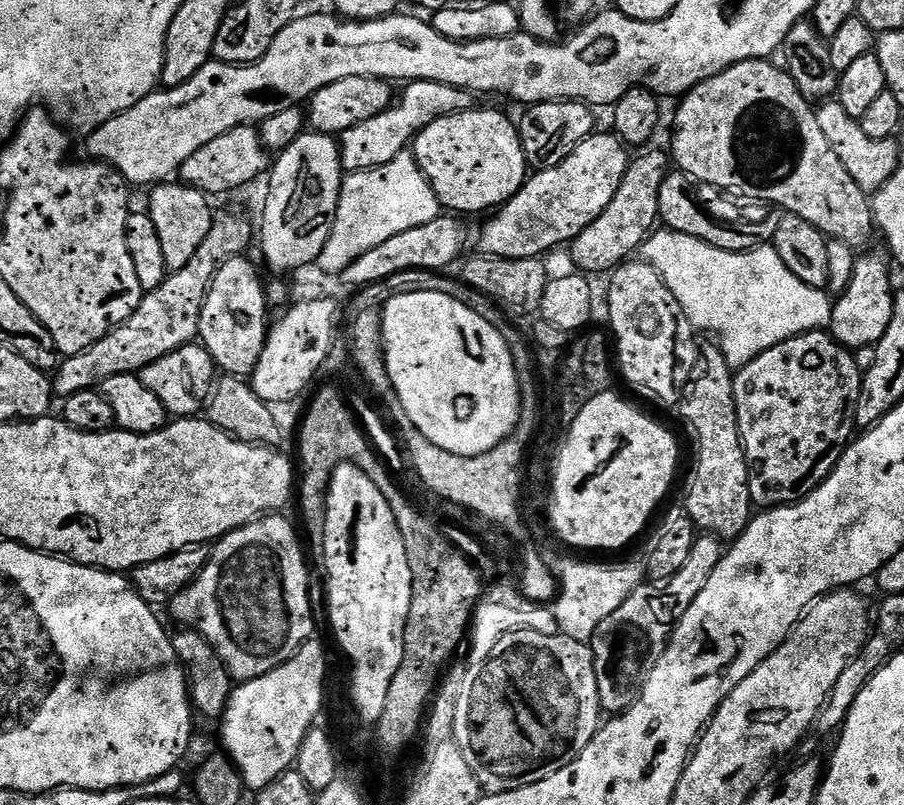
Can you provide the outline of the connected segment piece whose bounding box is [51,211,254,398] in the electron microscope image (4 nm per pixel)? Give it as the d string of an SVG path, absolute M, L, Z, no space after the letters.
M217 211L212 218L210 234L198 246L194 258L182 266L182 270L171 273L158 286L158 290L145 292L138 310L125 324L119 324L113 332L106 334L94 346L82 350L82 354L63 357L51 377L52 391L63 398L103 386L106 378L114 374L139 374L146 366L158 362L166 354L193 343L200 335L200 315L212 276L227 260L245 255L254 242L254 224L240 212Z

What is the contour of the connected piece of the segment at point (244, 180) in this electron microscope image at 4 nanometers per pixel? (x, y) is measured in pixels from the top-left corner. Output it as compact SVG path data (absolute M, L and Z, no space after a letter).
M241 126L214 138L214 142L206 142L202 150L190 154L190 158L186 158L186 162L180 167L178 176L191 188L216 198L219 192L236 192L239 188L254 183L269 168L270 153L264 147L259 131L252 126Z

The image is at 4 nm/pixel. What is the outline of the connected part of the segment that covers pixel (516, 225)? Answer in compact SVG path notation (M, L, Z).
M593 134L584 139L558 166L533 171L525 179L524 185L487 217L480 232L479 251L485 256L502 258L540 258L559 244L571 245L572 239L618 194L618 186L626 174L630 163L629 149L615 134L599 136Z

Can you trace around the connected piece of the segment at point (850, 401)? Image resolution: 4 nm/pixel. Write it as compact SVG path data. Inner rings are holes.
M817 330L815 332L803 332L797 336L791 336L788 340L783 340L781 344L770 346L766 350L739 369L733 375L732 385L734 386L734 406L738 414L738 430L740 431L740 441L744 447L744 457L748 467L748 485L750 486L750 498L757 509L767 510L770 508L781 508L784 504L796 504L802 498L806 498L814 491L818 485L834 470L834 466L840 460L840 455L844 453L850 441L853 439L856 423L856 407L858 398L862 390L864 377L858 363L856 363L853 353L843 345L839 344L828 330Z

